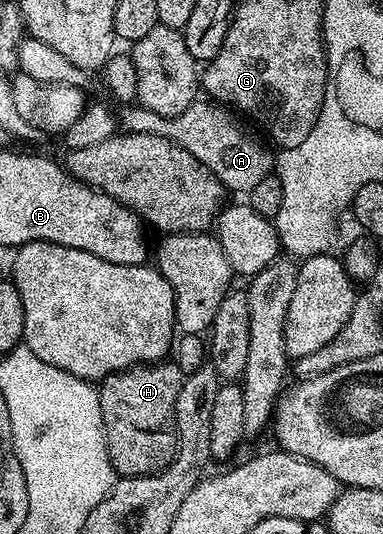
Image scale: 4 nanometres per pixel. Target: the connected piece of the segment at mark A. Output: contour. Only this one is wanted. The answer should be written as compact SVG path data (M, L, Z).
M200 98L192 102L190 107L186 108L178 117L172 118L160 116L158 113L151 112L151 110L139 104L130 104L121 110L123 111L119 111L118 122L123 131L134 134L162 136L164 139L170 140L176 146L182 147L184 151L190 152L204 167L210 168L218 176L225 189L231 193L234 191L247 194L254 189L259 181L264 180L265 176L273 173L275 167L273 151L270 152L256 137L246 132L239 122L241 119L231 109L228 109L221 103Z

